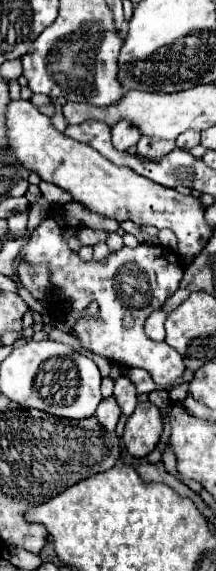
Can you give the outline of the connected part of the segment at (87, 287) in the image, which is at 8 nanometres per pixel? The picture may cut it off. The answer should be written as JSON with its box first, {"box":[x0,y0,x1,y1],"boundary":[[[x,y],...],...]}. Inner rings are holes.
{"box":[23,219,185,387],"boundary":[[[43,219],[41,225],[31,233],[27,245],[23,247],[25,259],[31,265],[49,263],[51,265],[51,283],[59,289],[65,297],[61,305],[63,311],[75,309],[83,311],[89,303],[97,301],[99,311],[97,315],[81,317],[75,327],[73,335],[81,339],[83,347],[127,367],[139,367],[151,373],[153,381],[161,387],[173,385],[185,371],[185,363],[181,355],[169,347],[167,343],[157,343],[145,337],[143,325],[145,319],[177,291],[183,279],[183,261],[177,253],[159,247],[159,245],[139,245],[135,249],[123,247],[117,253],[109,253],[103,263],[95,261],[81,261],[77,253],[73,253],[67,243],[63,241],[61,227],[51,219]],[[131,313],[135,319],[135,327],[123,327],[123,315]]]}

